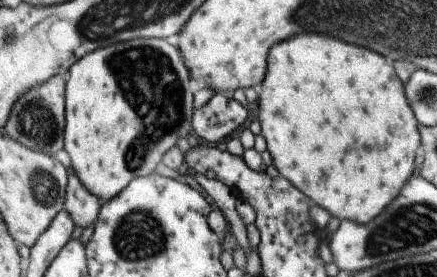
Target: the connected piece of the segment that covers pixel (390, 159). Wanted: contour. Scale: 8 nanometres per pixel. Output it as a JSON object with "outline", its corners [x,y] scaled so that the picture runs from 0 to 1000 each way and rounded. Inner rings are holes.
{"outline":[[[686,119],[664,141],[650,141],[650,155],[636,155],[632,170],[622,170],[622,199],[613,199],[613,271],[604,271],[604,300],[595,300],[595,321],[602,329],[593,343],[586,394],[597,466],[595,487],[609,513],[609,578],[627,596],[641,639],[650,639],[668,668],[677,661],[673,668],[677,682],[686,675],[686,690],[696,690],[696,704],[705,718],[714,718],[723,740],[741,747],[755,783],[771,787],[776,798],[805,798],[805,805],[833,812],[847,791],[860,787],[860,776],[906,711],[920,661],[943,625],[947,545],[957,538],[961,502],[957,502],[957,473],[952,473],[952,430],[947,430],[947,415],[929,372],[924,329],[920,329],[920,300],[911,292],[897,235],[883,227],[883,213],[874,199],[860,199],[856,184],[847,184],[838,170],[801,162],[778,141],[732,126],[732,119]]]}

